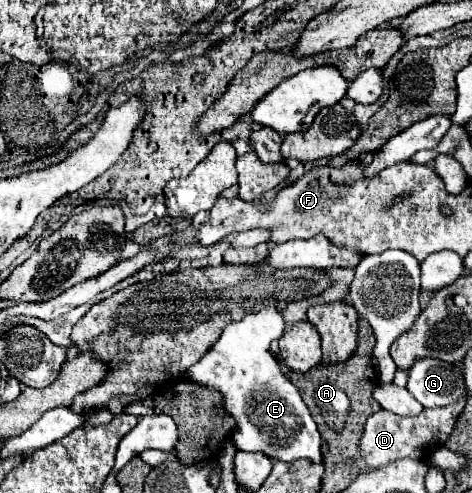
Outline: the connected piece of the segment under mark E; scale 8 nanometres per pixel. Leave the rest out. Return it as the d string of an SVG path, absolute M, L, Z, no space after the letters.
M268 305L258 313L246 315L242 321L230 323L216 345L198 361L198 365L190 367L188 375L190 381L198 385L208 385L210 389L216 389L226 399L226 411L236 419L236 431L232 433L234 443L240 451L262 451L268 457L276 457L280 461L294 461L294 459L308 459L312 463L322 461L320 453L320 433L316 429L316 423L302 401L298 389L290 383L286 375L282 375L278 363L274 361L274 355L270 353L272 339L278 339L286 329L284 313L276 305Z

